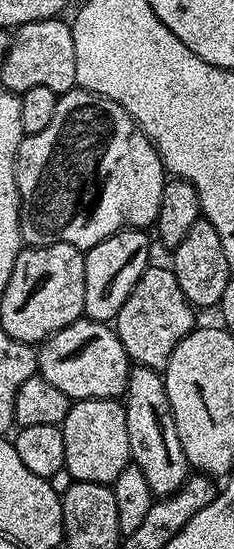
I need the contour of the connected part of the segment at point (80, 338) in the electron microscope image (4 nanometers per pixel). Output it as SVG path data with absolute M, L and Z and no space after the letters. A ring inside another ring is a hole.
M86 317L65 325L57 333L44 339L37 351L39 357L38 374L45 377L52 385L57 385L61 393L68 395L72 401L81 399L119 399L127 390L127 375L132 364L127 358L127 350L121 345L119 336L107 323L99 323Z

